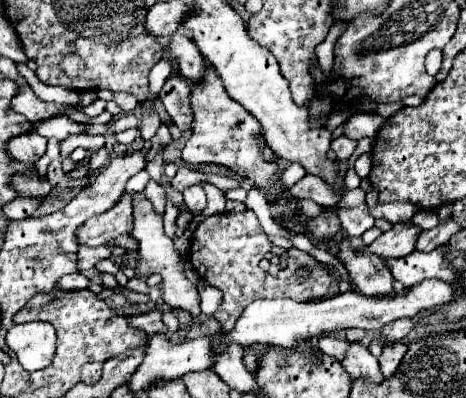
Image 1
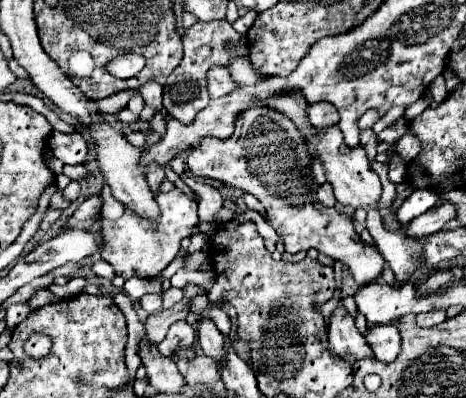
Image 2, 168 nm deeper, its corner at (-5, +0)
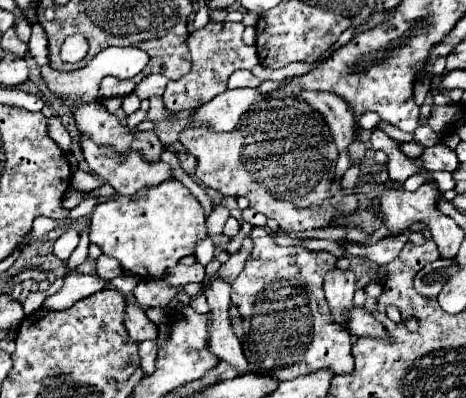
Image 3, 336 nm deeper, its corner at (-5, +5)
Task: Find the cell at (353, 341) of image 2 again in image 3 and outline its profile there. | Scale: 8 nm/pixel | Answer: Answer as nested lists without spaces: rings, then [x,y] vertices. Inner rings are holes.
[[[335,266],[325,274],[325,296],[329,308],[333,312],[333,318],[343,326],[347,326],[347,310],[353,304],[353,292],[355,292],[355,272],[339,270]]]

